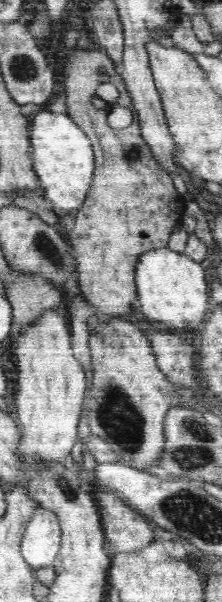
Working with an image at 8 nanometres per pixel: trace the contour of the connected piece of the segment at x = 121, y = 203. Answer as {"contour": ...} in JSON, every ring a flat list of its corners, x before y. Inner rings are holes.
{"contour":[[75,47,65,64,64,91,66,114,91,138,95,155,94,176,83,206,78,208,74,226,69,232,79,270,78,285,86,302,105,316,131,312,131,300,137,296,135,267,143,253,165,249,170,234,183,223,186,210,183,197,173,185,171,176,159,166,153,150,140,133,136,113,131,126,114,129,107,123,112,105,95,108,93,96,103,82,111,82,119,91,115,103,133,110,133,99,119,73,120,69,103,49]]}

